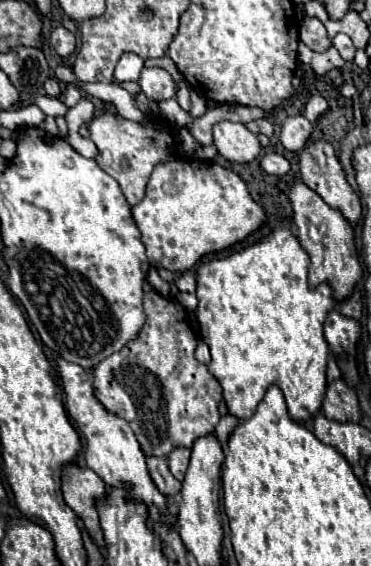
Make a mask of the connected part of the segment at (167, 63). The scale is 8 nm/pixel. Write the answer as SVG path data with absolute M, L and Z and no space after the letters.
M163 55L163 57L159 57L159 59L145 59L145 65L147 65L147 67L163 67L163 69L167 69L167 71L173 75L173 79L175 79L176 88L178 87L181 73L179 73L179 69L175 67L175 63L173 63L173 59L171 59L169 55Z

